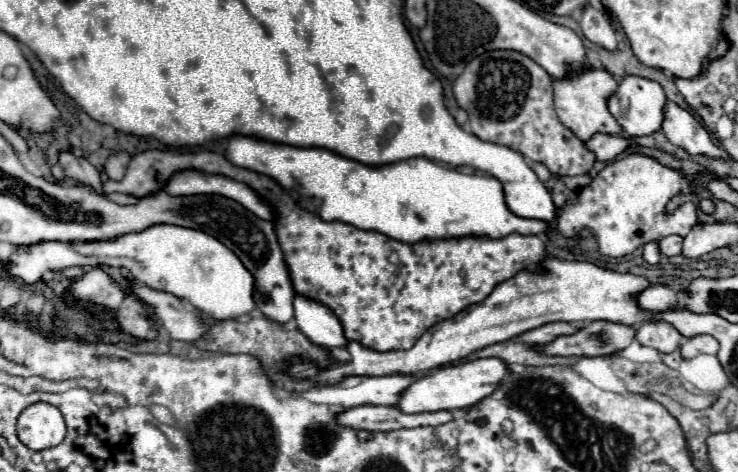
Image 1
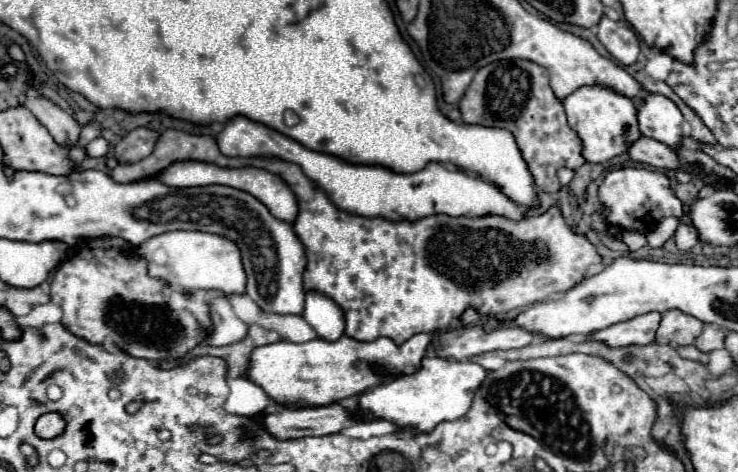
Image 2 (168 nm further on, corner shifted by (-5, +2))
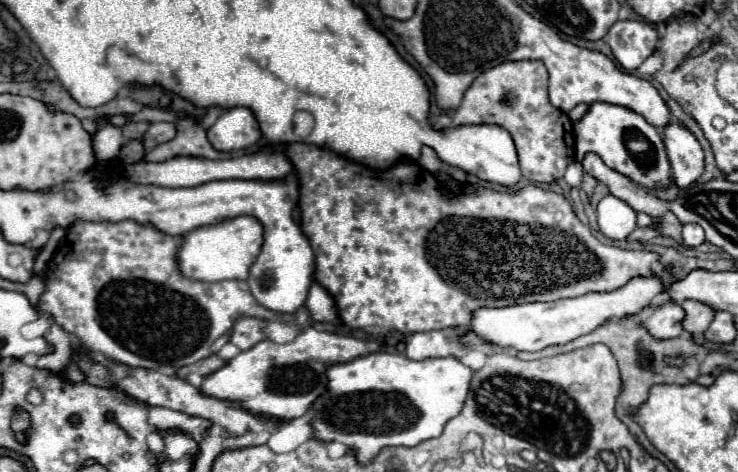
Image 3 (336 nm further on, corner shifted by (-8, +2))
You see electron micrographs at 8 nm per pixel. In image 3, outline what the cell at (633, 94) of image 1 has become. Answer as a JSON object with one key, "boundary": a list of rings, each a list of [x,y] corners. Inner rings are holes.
{"boundary":[[[668,125],[664,131],[664,145],[672,163],[672,175],[680,189],[696,183],[704,173],[704,151],[696,137],[678,125]]]}

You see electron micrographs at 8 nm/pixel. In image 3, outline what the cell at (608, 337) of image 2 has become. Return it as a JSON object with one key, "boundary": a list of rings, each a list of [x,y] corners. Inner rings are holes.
{"boundary":[[[667,292],[657,295],[642,312],[644,327],[656,339],[672,339],[684,333],[684,309]]]}

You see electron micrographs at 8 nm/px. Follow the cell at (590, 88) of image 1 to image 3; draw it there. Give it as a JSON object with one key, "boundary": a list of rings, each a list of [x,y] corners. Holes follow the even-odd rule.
{"boundary":[[[592,103],[590,111],[574,125],[576,133],[576,145],[578,151],[582,153],[596,153],[602,157],[602,161],[626,175],[630,181],[644,189],[654,189],[654,187],[670,187],[672,185],[672,167],[664,149],[664,139],[660,129],[652,127],[642,115],[620,107],[620,105],[610,105],[610,103]]]}

